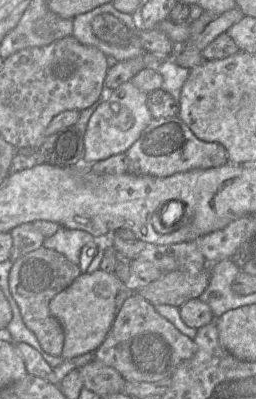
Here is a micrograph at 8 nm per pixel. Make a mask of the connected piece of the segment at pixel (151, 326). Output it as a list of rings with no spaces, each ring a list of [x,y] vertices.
[[[133,293],[124,301],[105,340],[94,351],[94,360],[117,370],[126,382],[157,382],[171,377],[181,363],[194,356],[196,350],[193,340],[180,333],[171,322],[157,313],[151,303]]]

